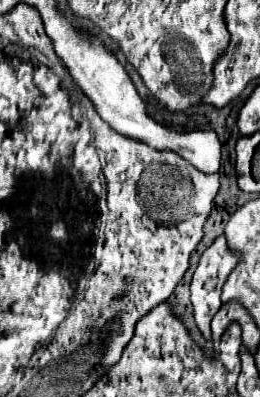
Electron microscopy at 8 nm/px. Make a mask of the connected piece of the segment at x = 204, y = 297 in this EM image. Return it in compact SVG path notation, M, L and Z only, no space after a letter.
M218 236L212 246L204 250L194 270L190 284L190 300L194 306L194 320L206 340L210 340L210 320L220 310L220 290L228 274L238 264L238 256L228 250L226 238Z

